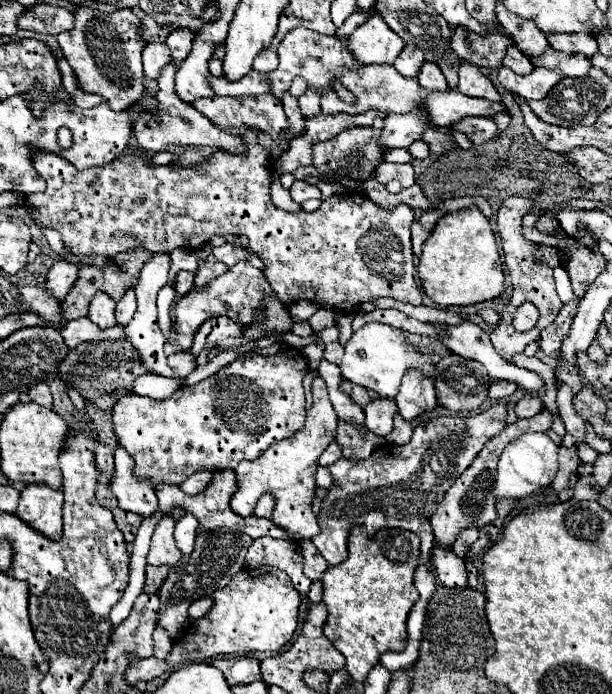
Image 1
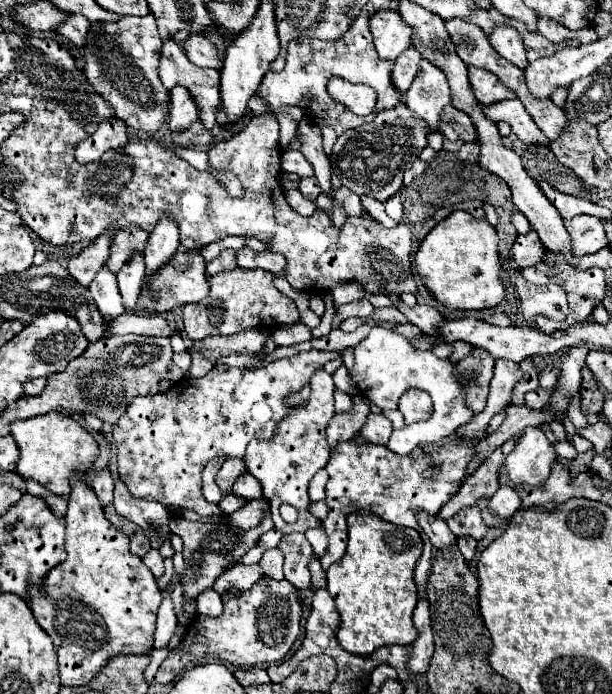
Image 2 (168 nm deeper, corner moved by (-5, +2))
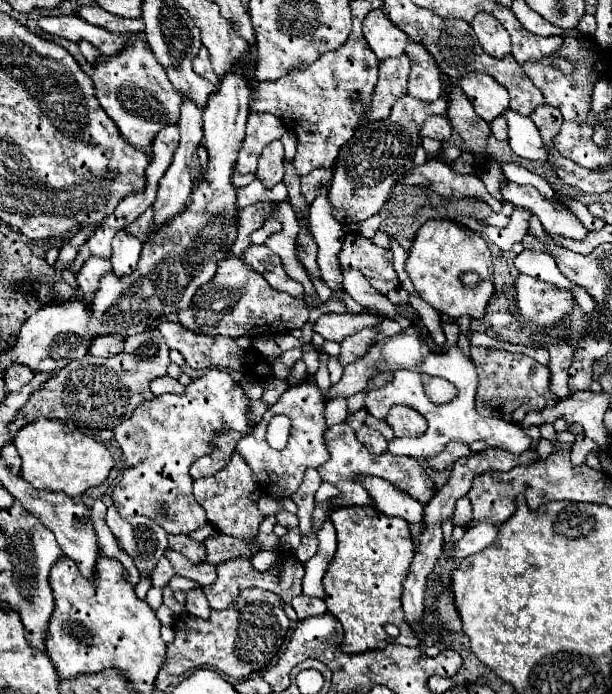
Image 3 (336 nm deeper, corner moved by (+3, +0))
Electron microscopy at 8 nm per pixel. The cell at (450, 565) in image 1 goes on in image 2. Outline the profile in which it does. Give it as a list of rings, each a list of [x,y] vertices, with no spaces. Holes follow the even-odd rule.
[[[417,513],[417,521],[421,531],[427,535],[427,539],[433,543],[435,549],[449,547],[457,541],[457,537],[451,533],[447,523],[441,521],[441,517],[429,517],[427,513]]]

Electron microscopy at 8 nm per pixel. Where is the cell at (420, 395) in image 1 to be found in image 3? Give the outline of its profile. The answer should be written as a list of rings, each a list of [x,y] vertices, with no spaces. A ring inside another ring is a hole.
[[[395,405],[385,421],[393,427],[395,437],[417,437],[425,433],[427,427],[425,417],[419,411],[409,409],[407,405]]]

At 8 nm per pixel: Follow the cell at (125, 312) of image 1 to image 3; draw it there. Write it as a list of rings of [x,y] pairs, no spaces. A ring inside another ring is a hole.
[[[119,231],[113,237],[111,263],[113,263],[113,273],[117,277],[125,277],[125,275],[131,275],[135,271],[141,247],[143,247],[143,243],[137,237],[127,235],[123,231]]]

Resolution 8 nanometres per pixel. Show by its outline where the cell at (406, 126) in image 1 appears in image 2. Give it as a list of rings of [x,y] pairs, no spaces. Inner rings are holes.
[[[421,59],[419,73],[403,99],[409,109],[413,109],[423,121],[427,121],[431,129],[437,129],[439,113],[451,101],[445,75],[433,63]]]

